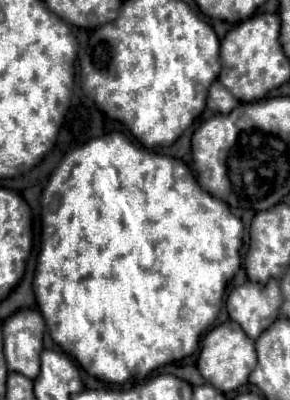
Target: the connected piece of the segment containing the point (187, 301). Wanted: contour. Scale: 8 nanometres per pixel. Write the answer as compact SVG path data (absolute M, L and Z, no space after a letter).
M106 133L65 153L58 169L50 175L46 189L42 191L40 205L42 205L42 247L34 273L34 295L38 309L50 331L50 337L54 339L54 343L62 347L62 351L74 357L82 365L82 369L86 369L100 381L128 383L128 381L140 381L160 365L180 361L198 349L200 335L216 321L222 307L226 285L240 267L244 225L230 211L228 203L214 199L210 193L200 189L200 185L196 183L192 171L184 161L152 153L132 143L130 137L126 137L124 133Z

